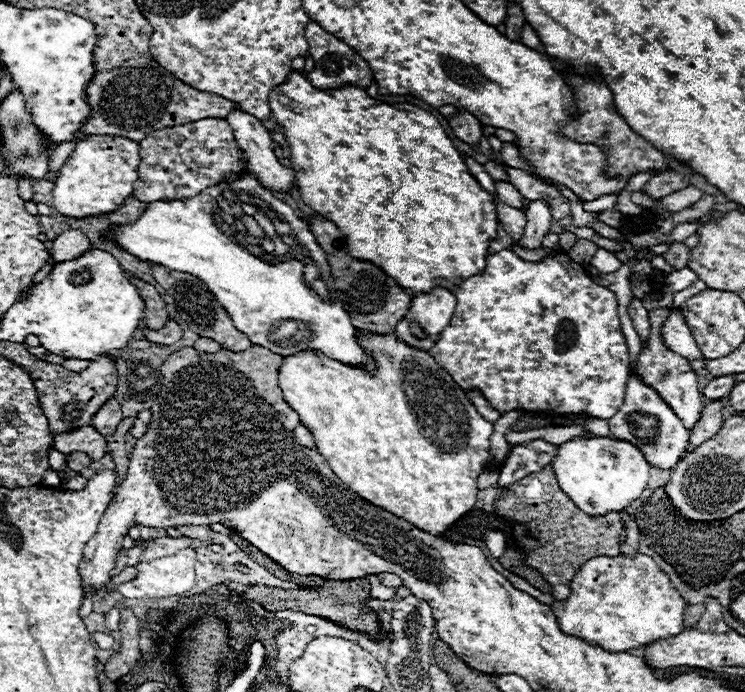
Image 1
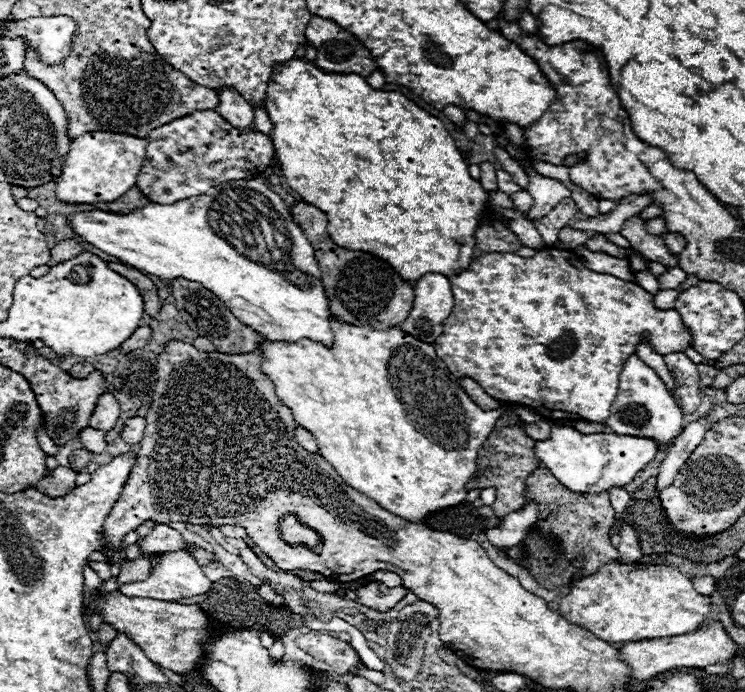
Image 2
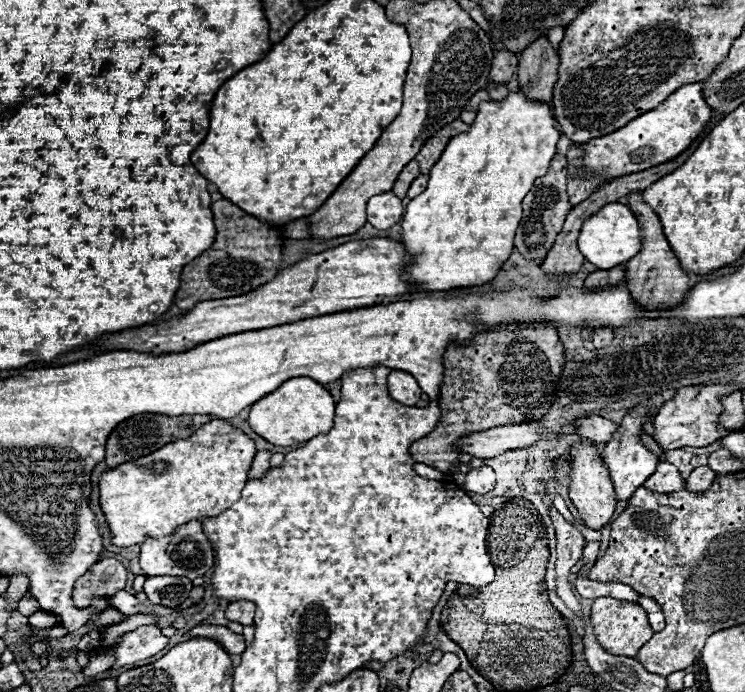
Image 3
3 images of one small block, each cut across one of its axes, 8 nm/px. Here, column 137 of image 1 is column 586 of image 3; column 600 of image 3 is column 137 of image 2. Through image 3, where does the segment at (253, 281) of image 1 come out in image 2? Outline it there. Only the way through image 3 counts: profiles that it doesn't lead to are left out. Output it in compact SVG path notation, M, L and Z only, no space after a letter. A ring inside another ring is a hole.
M262 176L250 180L232 180L210 188L208 192L178 200L174 204L148 202L144 208L136 208L128 214L88 210L68 216L68 226L94 248L116 256L124 264L156 274L164 280L188 278L200 282L204 288L220 296L234 316L248 324L260 336L268 340L300 340L310 338L316 342L332 344L332 328L328 316L328 300L320 282L320 268L314 258L314 248L304 236L304 232L292 222L288 206L278 194L274 194L262 180ZM264 230L268 232L268 244L264 240ZM246 256L252 256L246 258ZM266 264L266 266L264 266Z

